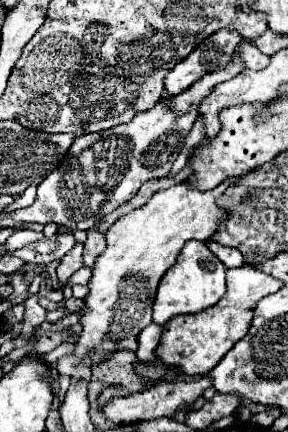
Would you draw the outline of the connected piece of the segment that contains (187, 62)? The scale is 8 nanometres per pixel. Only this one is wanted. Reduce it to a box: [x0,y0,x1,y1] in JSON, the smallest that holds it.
[163,29,239,95]

